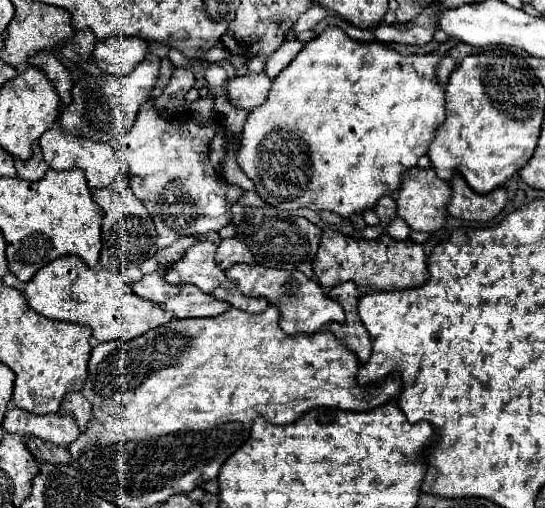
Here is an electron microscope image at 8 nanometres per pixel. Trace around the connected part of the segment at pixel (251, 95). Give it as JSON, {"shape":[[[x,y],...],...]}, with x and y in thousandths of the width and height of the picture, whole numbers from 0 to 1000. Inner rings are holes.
{"shape":[[[457,140],[450,148],[435,148],[435,152],[420,156],[420,163],[413,167],[413,183],[428,207],[461,219],[472,207],[486,203],[497,163],[501,163],[501,156],[486,140],[479,140],[479,144]]]}

